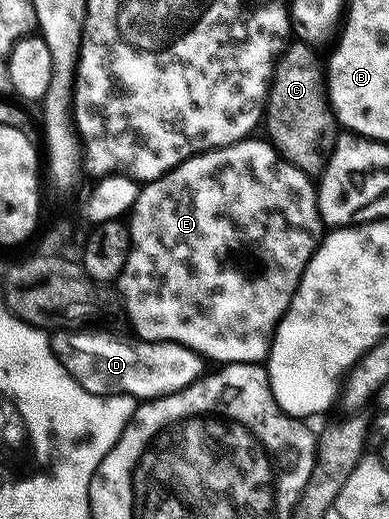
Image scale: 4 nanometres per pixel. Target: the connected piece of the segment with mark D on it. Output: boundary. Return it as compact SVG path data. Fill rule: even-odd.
M58 329L51 334L50 342L62 367L91 393L129 393L137 399L165 397L200 380L206 369L205 358L173 341L119 341L108 333L84 332L88 331Z

